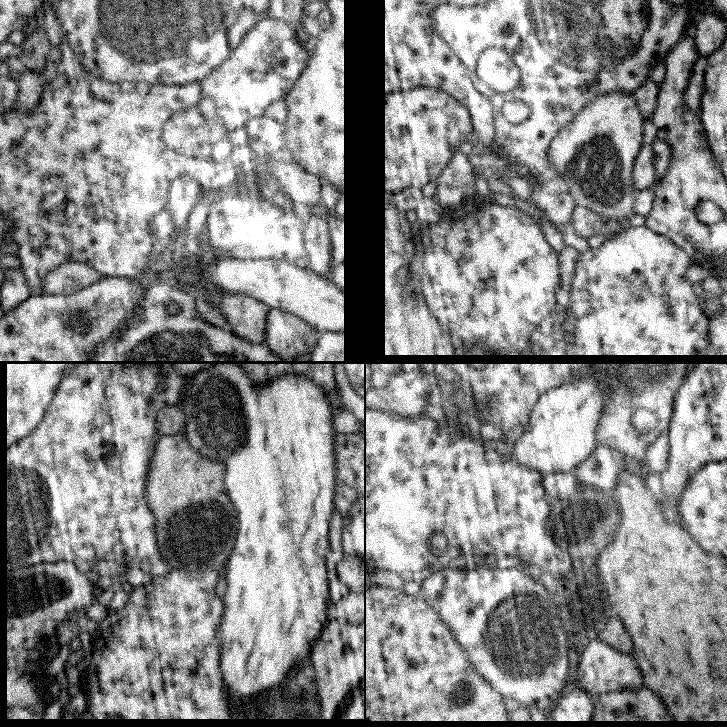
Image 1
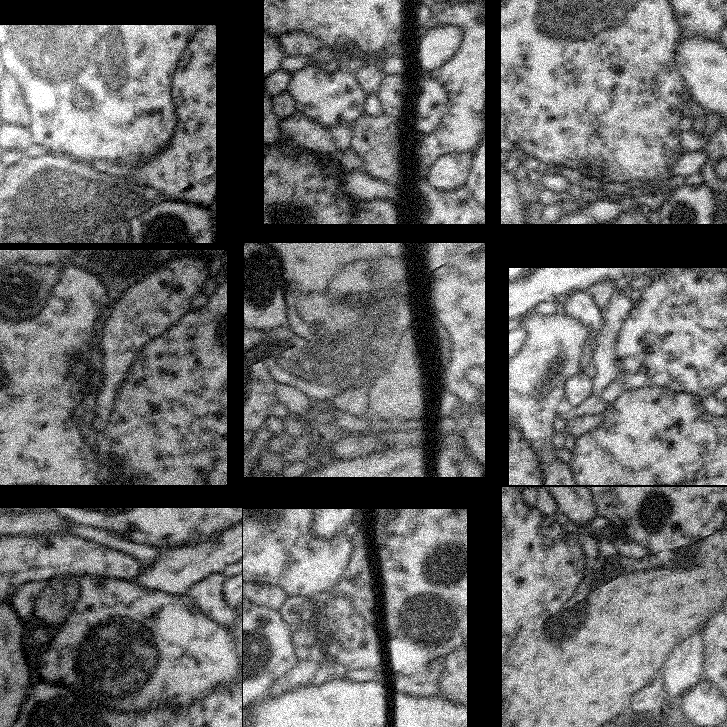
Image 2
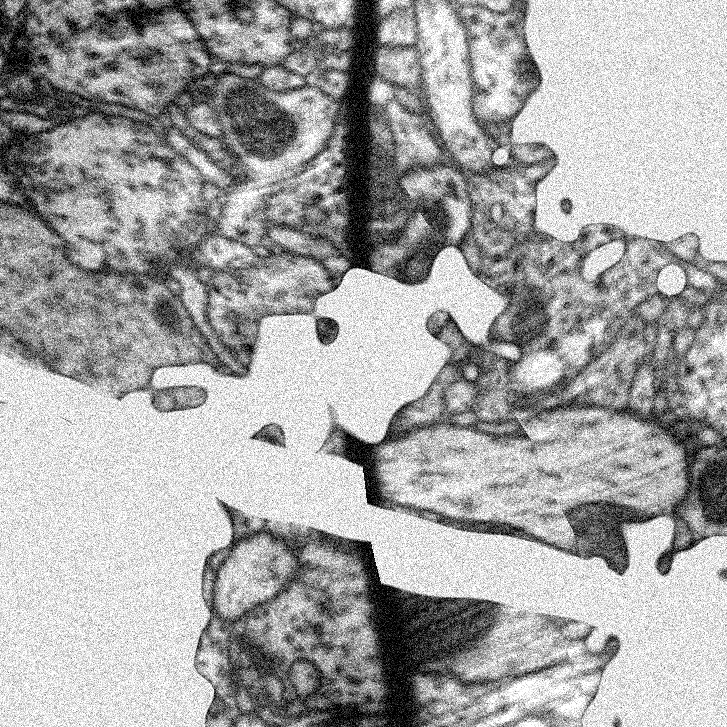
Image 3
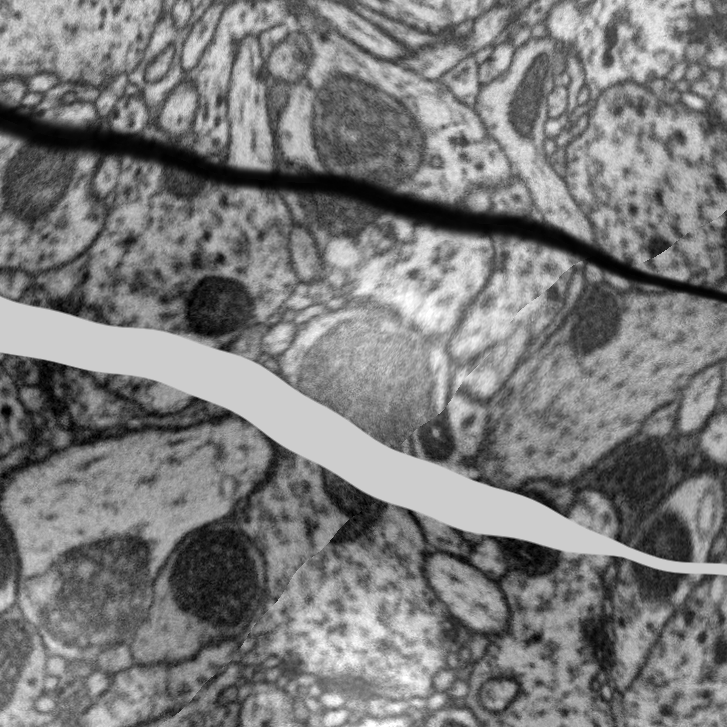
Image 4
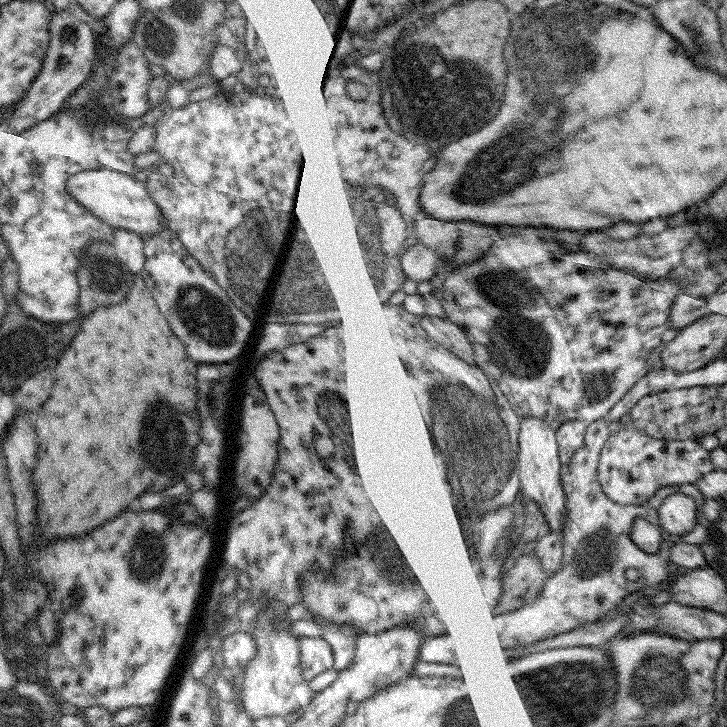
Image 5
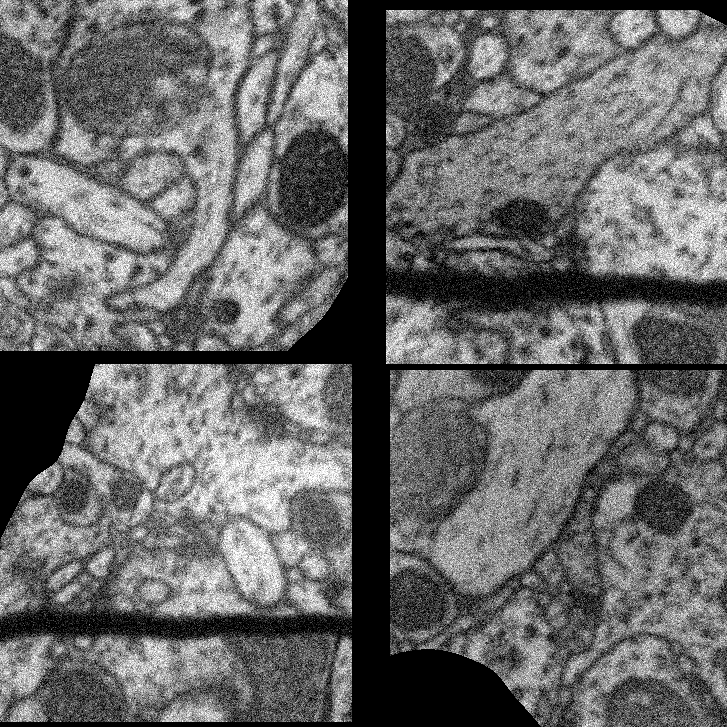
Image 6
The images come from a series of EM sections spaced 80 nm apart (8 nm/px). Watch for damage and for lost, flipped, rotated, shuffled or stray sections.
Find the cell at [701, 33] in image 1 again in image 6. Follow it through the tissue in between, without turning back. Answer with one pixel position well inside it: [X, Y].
[249, 185]

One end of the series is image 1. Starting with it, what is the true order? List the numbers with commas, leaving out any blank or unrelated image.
1, 3, 6, 4, 2, 5

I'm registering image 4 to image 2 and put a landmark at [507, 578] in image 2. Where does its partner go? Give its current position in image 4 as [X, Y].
[528, 258]

